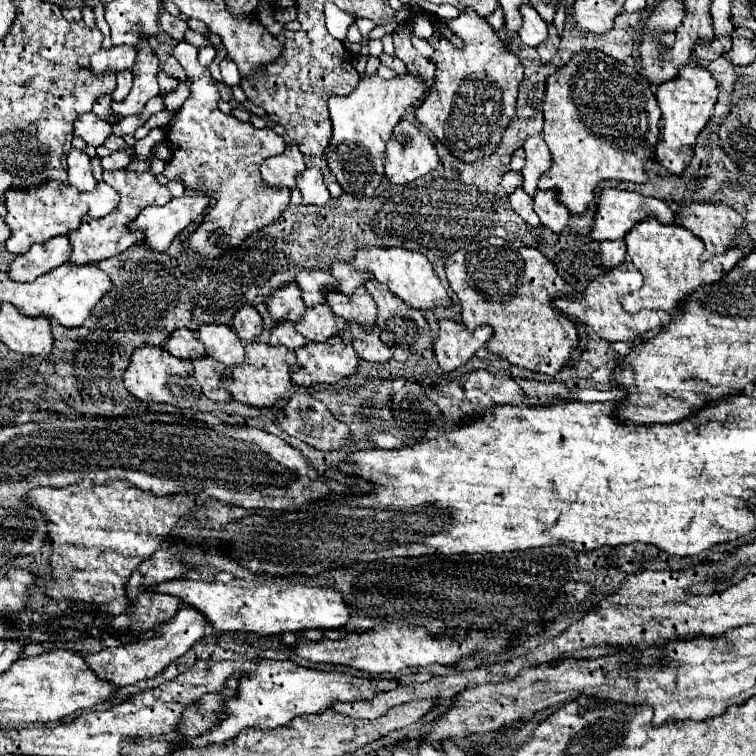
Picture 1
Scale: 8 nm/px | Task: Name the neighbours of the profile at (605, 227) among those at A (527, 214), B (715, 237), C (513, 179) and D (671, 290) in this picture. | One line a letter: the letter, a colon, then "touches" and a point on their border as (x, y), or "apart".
A: apart
B: touches (675, 215)
C: apart
D: touches (648, 217)

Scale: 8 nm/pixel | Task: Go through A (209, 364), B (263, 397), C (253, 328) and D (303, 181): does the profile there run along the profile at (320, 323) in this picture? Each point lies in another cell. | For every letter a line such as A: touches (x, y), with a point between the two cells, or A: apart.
A: apart
B: apart
C: apart
D: apart

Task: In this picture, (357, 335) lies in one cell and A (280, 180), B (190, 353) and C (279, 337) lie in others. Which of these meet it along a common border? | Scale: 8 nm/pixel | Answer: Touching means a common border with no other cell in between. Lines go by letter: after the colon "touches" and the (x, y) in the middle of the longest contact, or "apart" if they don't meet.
A: apart
B: apart
C: apart

